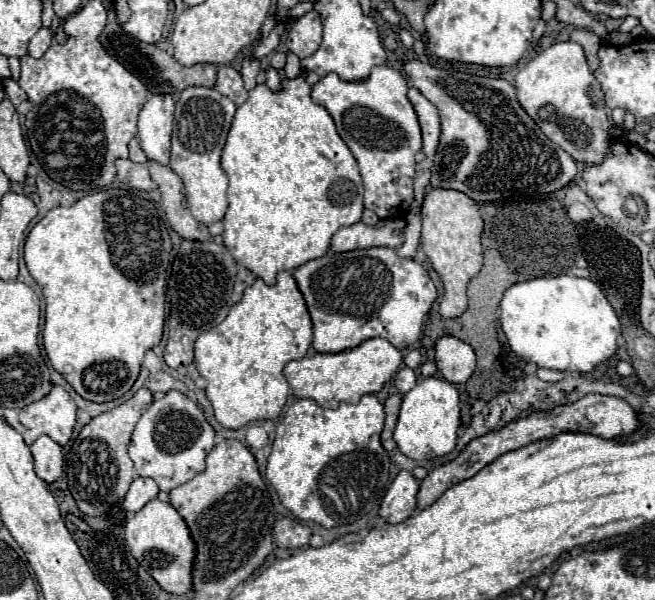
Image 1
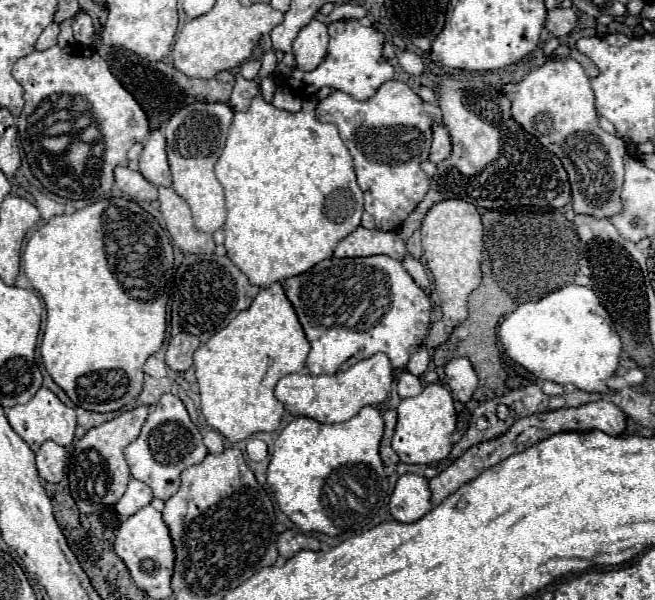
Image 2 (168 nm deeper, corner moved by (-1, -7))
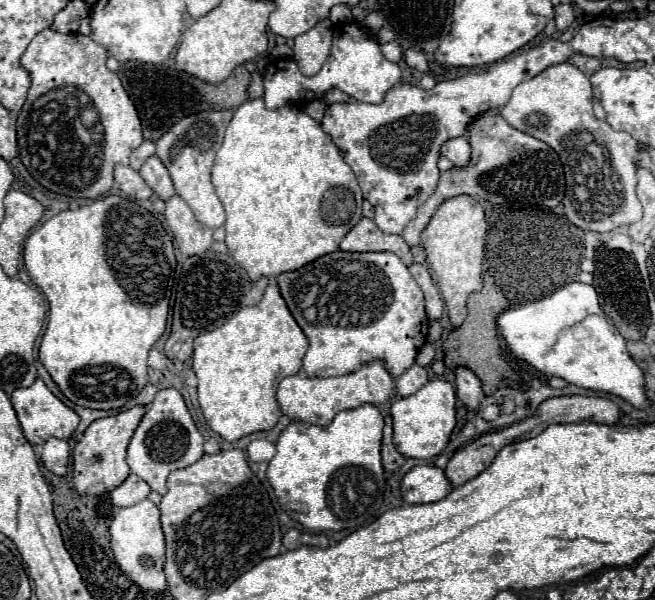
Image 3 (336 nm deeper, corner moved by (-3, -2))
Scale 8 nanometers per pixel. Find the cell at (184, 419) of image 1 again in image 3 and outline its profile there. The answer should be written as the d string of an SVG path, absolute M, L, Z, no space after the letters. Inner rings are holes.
M162 389L156 393L152 407L148 407L144 419L132 435L128 445L128 465L134 475L144 479L152 491L164 495L166 493L166 477L182 467L196 463L202 453L204 437L196 429L182 395L176 389Z

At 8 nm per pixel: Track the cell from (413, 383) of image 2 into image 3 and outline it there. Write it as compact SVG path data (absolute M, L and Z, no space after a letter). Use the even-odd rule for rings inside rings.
M412 365L406 373L402 373L398 379L396 379L396 393L400 397L408 397L408 395L414 395L424 383L428 381L428 371L422 367L422 365Z

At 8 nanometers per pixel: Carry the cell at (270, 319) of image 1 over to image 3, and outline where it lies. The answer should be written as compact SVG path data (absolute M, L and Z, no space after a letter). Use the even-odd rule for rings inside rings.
M270 283L264 291L264 297L254 307L240 309L234 317L230 317L222 327L208 331L194 339L194 355L192 369L198 377L198 401L204 419L210 429L218 433L226 441L236 441L256 431L272 429L280 419L280 407L276 401L278 383L284 377L296 375L302 367L302 357L308 351L308 339L290 315L276 283Z

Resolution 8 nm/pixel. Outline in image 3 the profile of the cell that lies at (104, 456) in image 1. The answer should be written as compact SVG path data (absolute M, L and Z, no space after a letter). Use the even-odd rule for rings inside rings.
M136 405L128 411L122 411L114 417L96 419L88 425L84 431L84 437L76 443L72 451L74 459L74 487L80 495L104 495L116 489L128 475L130 467L126 463L126 447L130 443L132 433L136 431L140 419L144 417L146 409L142 405Z

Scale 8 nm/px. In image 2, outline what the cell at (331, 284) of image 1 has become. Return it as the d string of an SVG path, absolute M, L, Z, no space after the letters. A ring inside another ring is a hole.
M368 256L368 258L328 258L316 264L312 270L292 276L282 282L288 300L292 302L298 320L310 342L308 372L310 374L334 374L350 368L358 360L370 358L376 352L388 354L392 366L404 368L410 356L420 348L430 330L432 302L428 294L412 280L402 264L390 256Z

